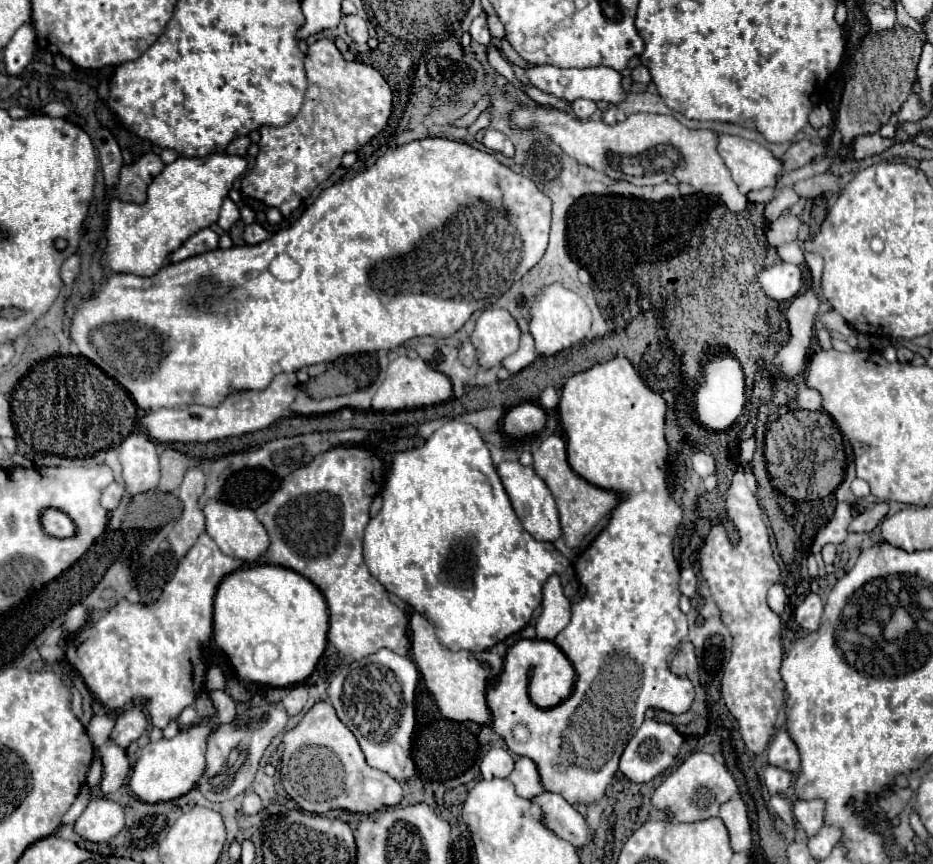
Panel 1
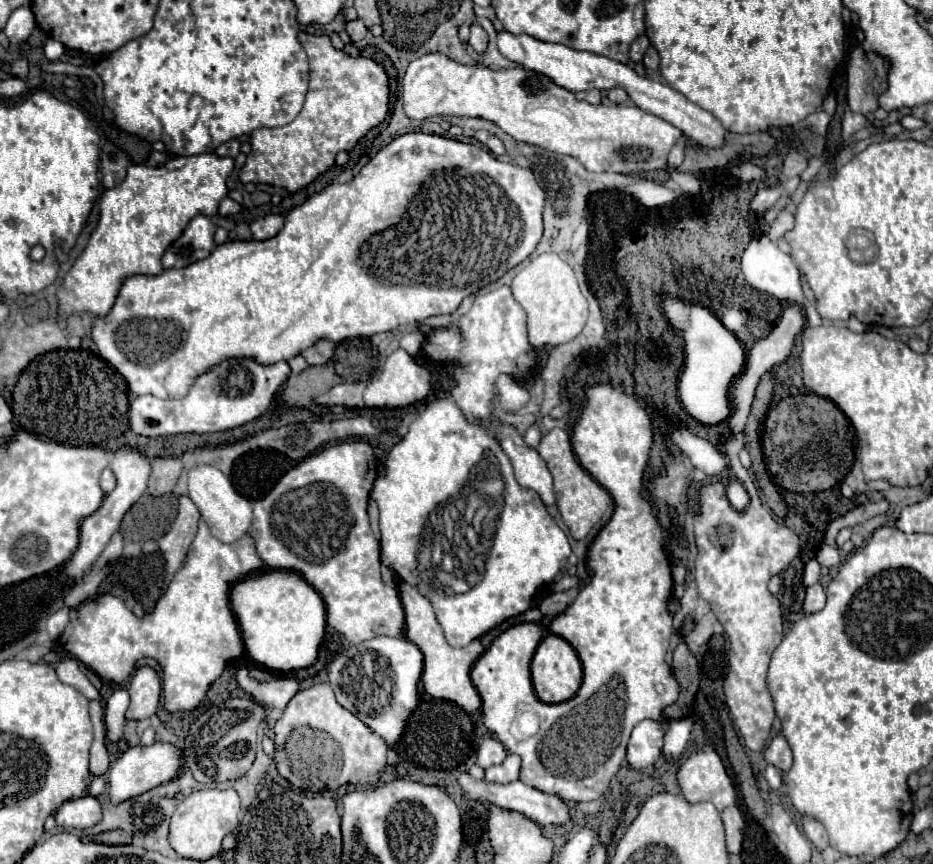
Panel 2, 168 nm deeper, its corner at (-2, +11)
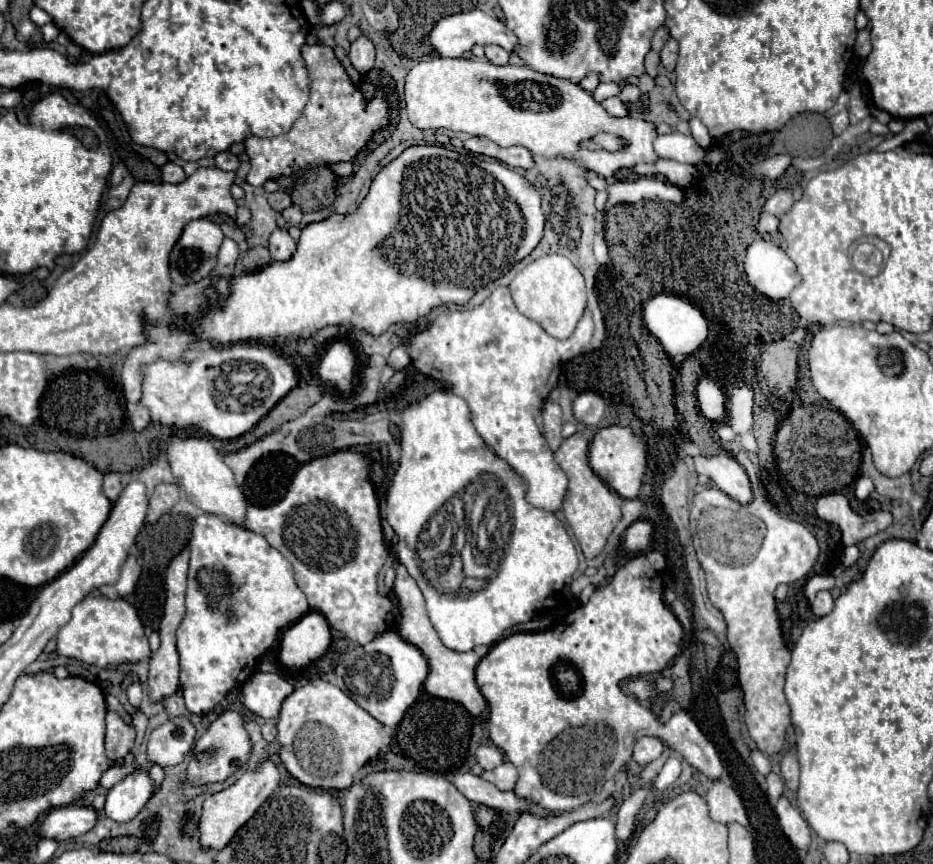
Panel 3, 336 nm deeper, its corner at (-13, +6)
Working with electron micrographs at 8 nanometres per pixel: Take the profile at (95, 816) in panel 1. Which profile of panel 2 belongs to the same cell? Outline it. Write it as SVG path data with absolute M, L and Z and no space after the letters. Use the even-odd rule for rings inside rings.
M85 794L77 800L69 800L55 812L59 826L77 828L77 830L85 830L91 828L93 824L99 824L101 816L103 816L103 808L99 800L91 794Z

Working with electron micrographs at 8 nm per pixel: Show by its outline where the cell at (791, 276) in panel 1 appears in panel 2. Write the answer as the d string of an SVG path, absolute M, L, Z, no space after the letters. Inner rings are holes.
M767 236L759 238L759 240L753 240L747 250L743 252L741 256L741 270L743 270L743 276L745 280L761 290L761 292L767 292L779 300L791 300L791 302L797 302L797 304L803 304L803 292L801 292L801 282L799 282L799 268L793 264L793 258L785 252L781 252Z

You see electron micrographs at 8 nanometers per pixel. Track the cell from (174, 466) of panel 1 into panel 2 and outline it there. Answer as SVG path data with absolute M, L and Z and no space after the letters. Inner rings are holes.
M177 456L153 458L153 472L151 472L151 478L149 478L147 492L153 494L153 496L169 494L175 488L181 472L183 472L183 464Z

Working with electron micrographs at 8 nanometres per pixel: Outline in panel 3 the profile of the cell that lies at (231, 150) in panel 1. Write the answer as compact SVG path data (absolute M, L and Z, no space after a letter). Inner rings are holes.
M222 151L222 153L218 153L218 155L214 157L214 161L216 161L216 167L222 169L222 171L236 171L238 165L240 165L238 157L236 157L234 153L230 153L230 151Z

